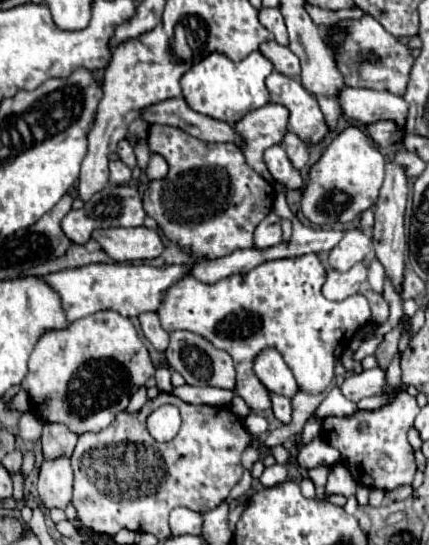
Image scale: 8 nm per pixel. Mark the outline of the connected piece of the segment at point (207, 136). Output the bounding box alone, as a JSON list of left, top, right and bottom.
[140,97,242,145]

